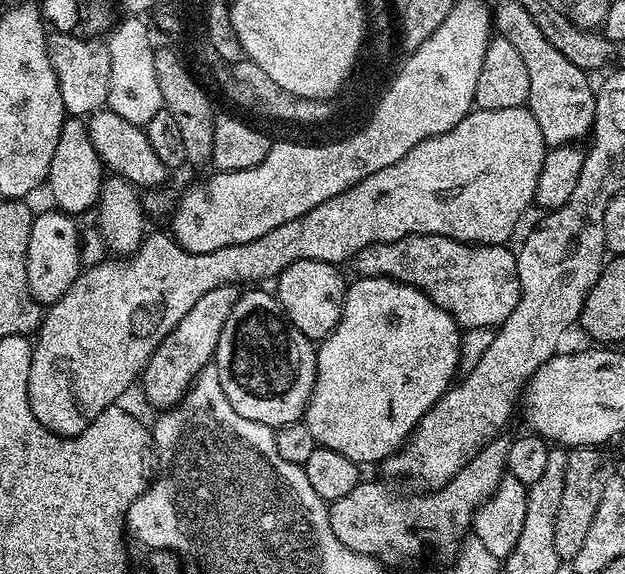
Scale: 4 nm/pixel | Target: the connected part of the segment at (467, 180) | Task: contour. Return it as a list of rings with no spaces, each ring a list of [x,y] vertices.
[[[528,107],[508,108],[498,112],[486,108],[477,108],[470,110],[451,130],[447,130],[438,136],[432,136],[430,140],[420,140],[415,147],[407,150],[407,154],[403,154],[403,158],[399,158],[399,162],[395,162],[391,166],[383,166],[383,170],[375,170],[375,174],[363,178],[360,184],[347,189],[343,194],[315,206],[315,210],[311,210],[299,218],[291,218],[291,222],[283,222],[283,226],[275,226],[275,230],[267,230],[267,234],[263,234],[246,244],[223,246],[219,250],[211,250],[207,254],[195,254],[186,250],[182,244],[178,244],[168,231],[150,231],[141,241],[137,251],[128,258],[109,258],[113,260],[107,261],[106,264],[93,264],[90,268],[88,265],[81,275],[75,278],[75,282],[71,282],[67,294],[63,294],[63,298],[59,298],[55,303],[48,305],[41,326],[35,333],[33,361],[27,374],[27,398],[31,402],[31,410],[35,414],[35,418],[39,418],[42,426],[57,436],[77,436],[83,430],[87,430],[87,426],[92,420],[99,418],[99,414],[103,414],[103,410],[114,407],[120,401],[117,399],[136,380],[138,383],[139,377],[145,371],[147,362],[153,357],[153,351],[165,340],[168,332],[181,321],[183,314],[187,314],[187,310],[191,310],[191,306],[195,306],[195,302],[199,302],[199,298],[203,298],[203,294],[207,294],[207,290],[215,290],[219,286],[227,286],[228,284],[257,286],[260,285],[257,284],[260,280],[270,279],[269,281],[272,281],[281,275],[281,271],[288,264],[300,260],[318,260],[319,262],[341,266],[344,265],[343,262],[348,256],[349,259],[356,257],[357,253],[362,252],[364,248],[369,248],[373,244],[389,244],[392,240],[402,240],[405,236],[446,236],[447,238],[455,238],[464,244],[505,244],[509,242],[513,236],[513,231],[517,228],[517,223],[521,220],[521,215],[528,210],[529,204],[531,208],[534,203],[537,195],[537,183],[539,182],[539,170],[543,170],[543,158],[546,151],[547,145],[543,138],[543,130],[539,130],[539,122],[535,122],[535,118],[529,113]]]

